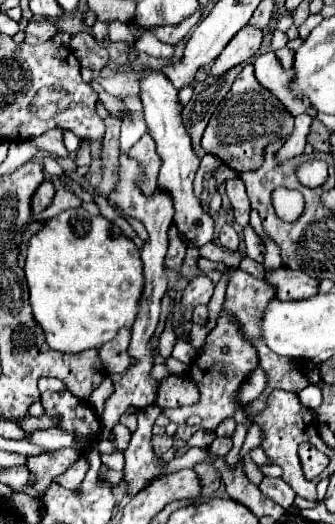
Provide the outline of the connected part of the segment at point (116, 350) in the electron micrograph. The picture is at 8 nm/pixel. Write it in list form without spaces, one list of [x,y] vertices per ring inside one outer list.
[[[120,330],[120,334],[116,334],[116,338],[112,338],[112,342],[106,342],[104,346],[98,348],[100,360],[104,362],[108,376],[122,374],[130,368],[130,364],[132,364],[132,358],[128,354],[130,334],[132,334],[132,330]]]

